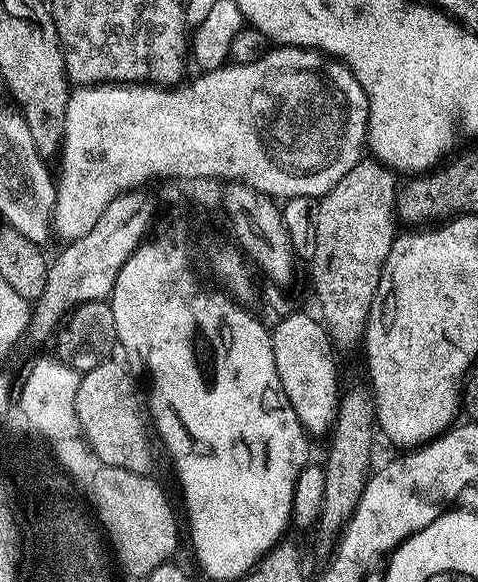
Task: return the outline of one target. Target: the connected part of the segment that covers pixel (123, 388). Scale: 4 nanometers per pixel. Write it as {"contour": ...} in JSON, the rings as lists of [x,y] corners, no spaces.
{"contour":[[[103,358],[101,363],[97,363],[78,380],[75,409],[82,427],[81,434],[89,450],[105,466],[150,475],[154,467],[154,451],[150,448],[150,435],[142,420],[142,407],[138,404],[134,379],[124,364],[110,358]]]}

